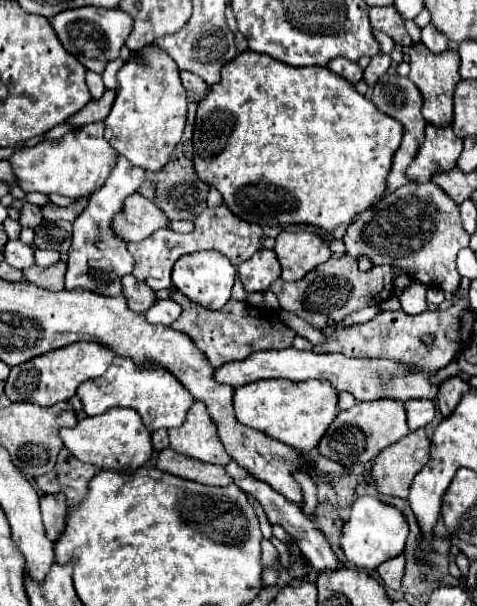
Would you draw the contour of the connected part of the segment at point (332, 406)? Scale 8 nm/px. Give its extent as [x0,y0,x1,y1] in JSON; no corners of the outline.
[235,380,337,452]

